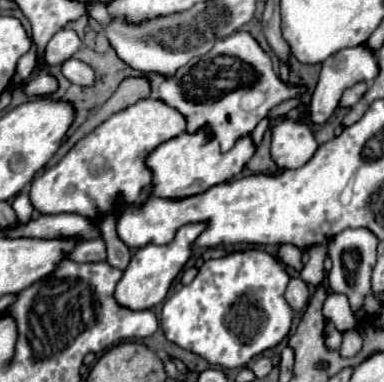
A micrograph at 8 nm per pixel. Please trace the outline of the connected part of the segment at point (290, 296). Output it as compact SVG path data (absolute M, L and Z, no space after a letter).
M293 278L285 290L285 300L293 312L301 312L309 300L309 286L301 278Z

